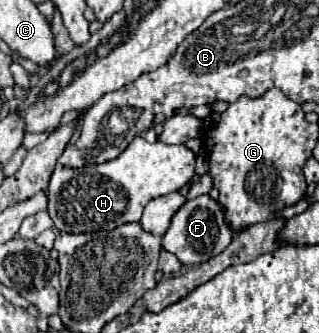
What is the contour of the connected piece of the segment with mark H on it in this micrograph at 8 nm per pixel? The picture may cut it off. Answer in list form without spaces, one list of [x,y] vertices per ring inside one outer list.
[[[137,136],[123,154],[115,160],[83,166],[83,168],[65,168],[57,166],[47,194],[49,206],[47,212],[61,232],[95,232],[95,230],[113,230],[127,222],[139,222],[145,204],[153,198],[181,190],[195,176],[195,154],[185,144],[149,144],[145,138]]]

